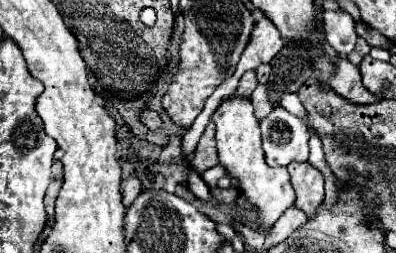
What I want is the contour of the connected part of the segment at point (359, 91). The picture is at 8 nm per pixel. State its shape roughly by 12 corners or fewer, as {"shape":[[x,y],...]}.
{"shape":[[338,57],[330,87],[356,105],[376,101],[358,67]]}

